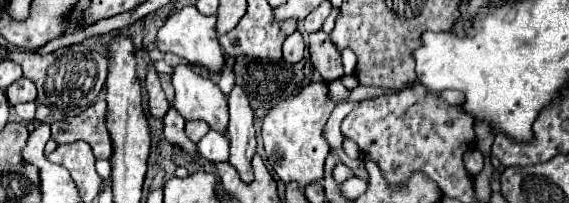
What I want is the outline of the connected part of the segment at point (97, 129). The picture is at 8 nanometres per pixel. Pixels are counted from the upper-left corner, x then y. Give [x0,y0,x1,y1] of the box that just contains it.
[53,101,113,159]

